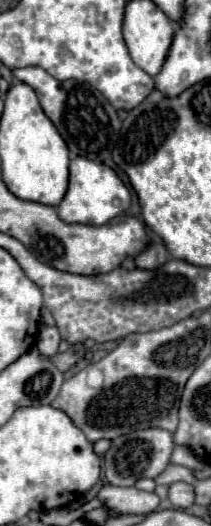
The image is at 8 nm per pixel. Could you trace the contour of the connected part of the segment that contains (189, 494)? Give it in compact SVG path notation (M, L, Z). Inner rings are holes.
M175 482L175 484L169 486L169 500L171 500L173 506L187 510L195 502L195 490L187 482Z

